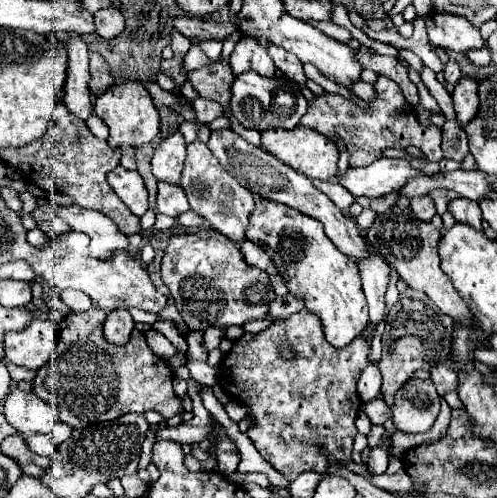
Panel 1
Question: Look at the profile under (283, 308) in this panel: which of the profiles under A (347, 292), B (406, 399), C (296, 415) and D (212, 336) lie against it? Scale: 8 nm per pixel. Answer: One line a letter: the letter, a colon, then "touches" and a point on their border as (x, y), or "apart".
A: touches (299, 296)
B: apart
C: touches (289, 315)
D: apart

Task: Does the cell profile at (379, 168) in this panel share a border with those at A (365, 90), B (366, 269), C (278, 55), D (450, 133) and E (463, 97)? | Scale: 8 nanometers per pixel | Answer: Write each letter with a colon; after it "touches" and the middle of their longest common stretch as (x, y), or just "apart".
A: apart
B: apart
C: apart
D: apart
E: apart

